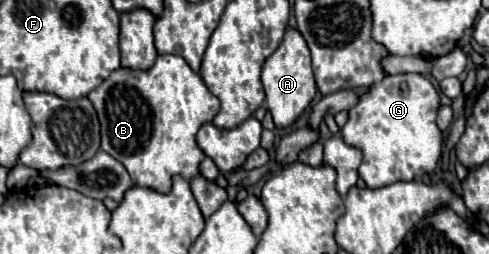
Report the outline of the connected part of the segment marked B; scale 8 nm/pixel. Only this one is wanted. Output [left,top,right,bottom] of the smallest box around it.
[89,54,219,194]

